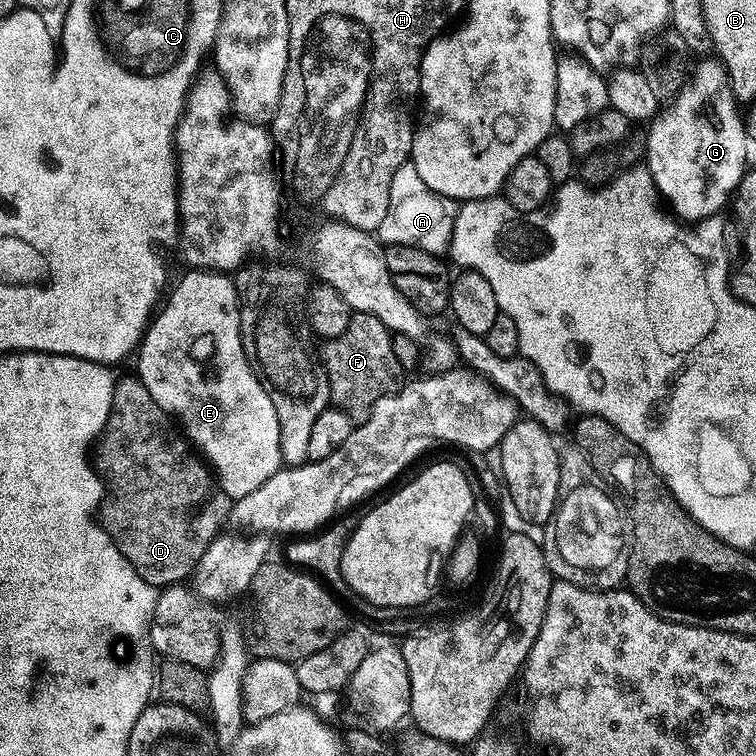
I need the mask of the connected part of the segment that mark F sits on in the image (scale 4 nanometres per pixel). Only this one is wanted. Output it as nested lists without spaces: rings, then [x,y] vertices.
[[[355,313],[346,334],[327,341],[323,346],[322,363],[328,376],[328,395],[335,407],[346,413],[367,413],[384,396],[395,392],[402,384],[398,358],[392,349],[393,333],[374,318],[374,314]]]

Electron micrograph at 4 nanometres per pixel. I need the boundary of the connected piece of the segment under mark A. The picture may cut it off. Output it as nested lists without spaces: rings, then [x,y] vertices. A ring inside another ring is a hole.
[[[406,162],[398,166],[390,182],[388,209],[386,218],[382,218],[382,226],[378,230],[378,239],[384,246],[389,244],[414,246],[418,250],[426,250],[430,254],[443,257],[452,246],[452,231],[457,207],[457,201],[430,190],[430,186],[422,182],[413,164]]]

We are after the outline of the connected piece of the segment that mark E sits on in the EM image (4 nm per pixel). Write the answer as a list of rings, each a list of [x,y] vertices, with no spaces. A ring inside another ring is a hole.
[[[188,270],[185,273],[185,276],[177,284],[175,281],[171,285],[166,296],[166,303],[153,315],[148,330],[145,332],[143,340],[140,341],[138,349],[140,361],[136,364],[137,370],[140,371],[137,372],[138,379],[146,386],[146,390],[150,390],[150,398],[154,398],[154,402],[158,406],[162,406],[162,410],[168,413],[182,429],[183,435],[203,453],[211,471],[218,477],[221,490],[228,495],[229,500],[235,502],[246,498],[246,494],[251,494],[253,490],[258,490],[258,486],[262,486],[262,482],[266,482],[266,478],[274,478],[274,474],[280,471],[282,467],[282,450],[278,442],[278,414],[274,414],[274,402],[270,402],[270,394],[266,394],[262,382],[256,377],[256,372],[250,366],[250,362],[246,358],[246,350],[242,346],[242,338],[240,337],[240,294],[236,290],[235,279],[222,272],[207,270]]]

